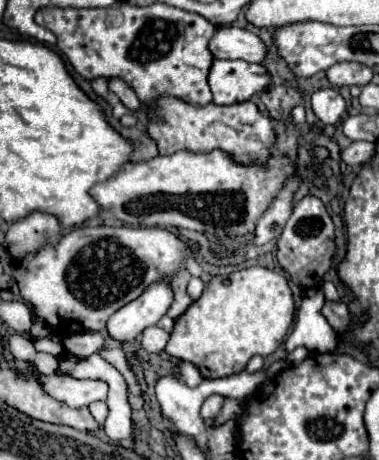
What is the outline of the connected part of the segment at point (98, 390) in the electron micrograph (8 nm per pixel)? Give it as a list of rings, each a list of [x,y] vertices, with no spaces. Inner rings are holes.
[[[32,363],[28,367],[28,371],[44,387],[46,395],[52,395],[56,401],[62,401],[68,407],[84,407],[86,403],[106,401],[106,397],[108,397],[108,385],[104,381],[76,379],[76,377],[60,375],[60,373],[44,375]]]

